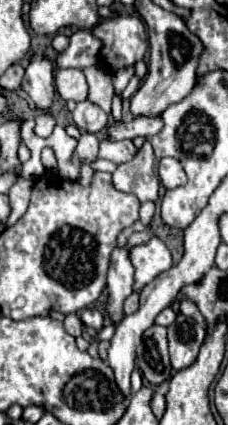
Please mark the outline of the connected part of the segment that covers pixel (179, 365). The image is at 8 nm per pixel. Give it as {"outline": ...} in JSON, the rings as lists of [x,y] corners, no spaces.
{"outline":[[[182,313],[178,315],[178,319],[168,327],[170,363],[174,371],[186,369],[194,363],[204,337],[206,337],[206,329],[202,325],[198,325],[194,319]]]}

